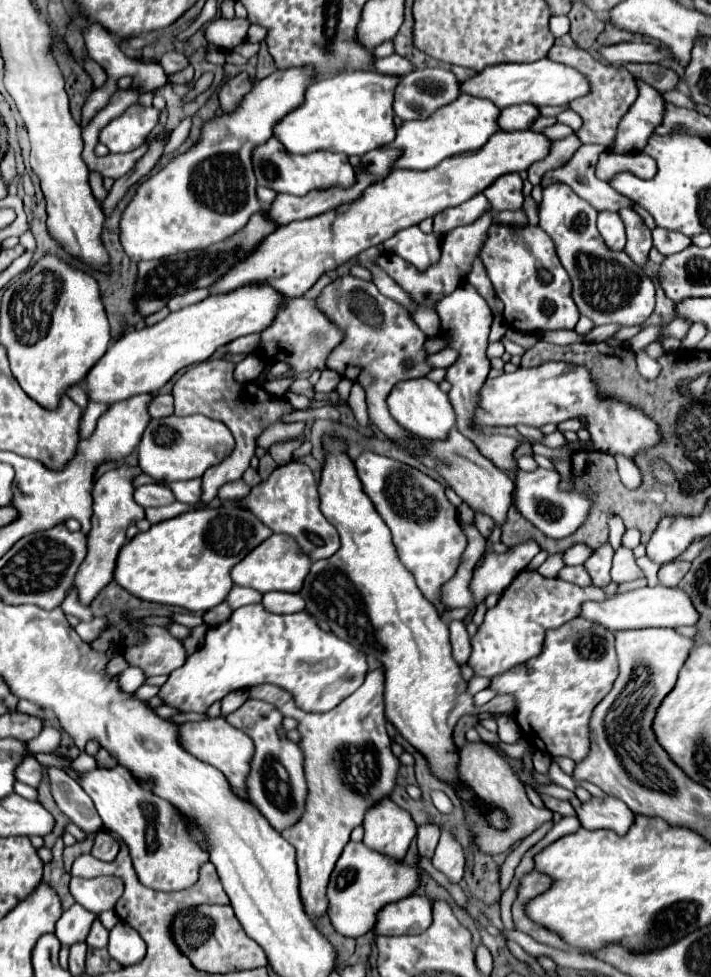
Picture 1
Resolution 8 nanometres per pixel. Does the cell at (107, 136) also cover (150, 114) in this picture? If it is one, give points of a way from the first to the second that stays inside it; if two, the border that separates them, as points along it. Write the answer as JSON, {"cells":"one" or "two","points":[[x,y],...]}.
{"cells":"one","points":[[112,132],[142,130]]}

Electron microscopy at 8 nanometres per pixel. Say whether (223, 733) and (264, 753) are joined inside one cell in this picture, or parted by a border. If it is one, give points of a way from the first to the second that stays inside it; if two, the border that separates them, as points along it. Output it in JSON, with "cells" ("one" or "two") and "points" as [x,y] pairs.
{"cells":"two","points":[[226,716],[227,721],[233,727],[238,727],[241,731],[249,734],[249,737],[253,739],[255,744],[251,772],[247,779],[250,802]]}

